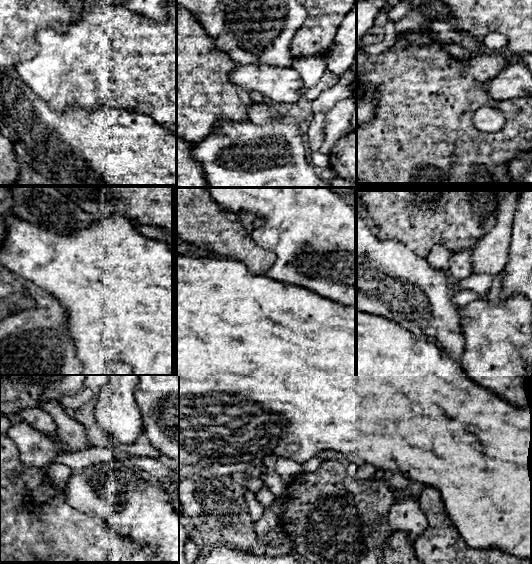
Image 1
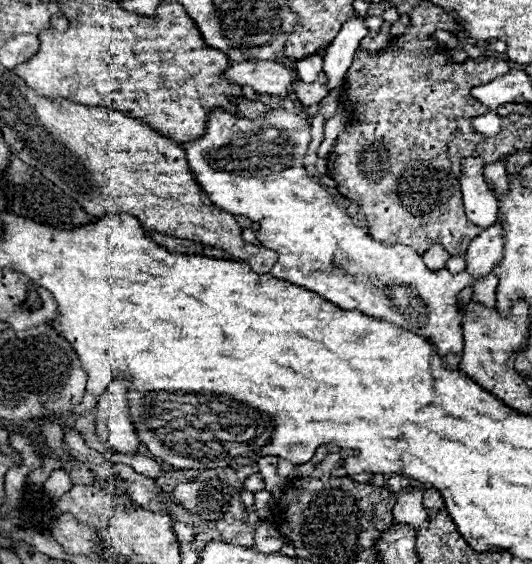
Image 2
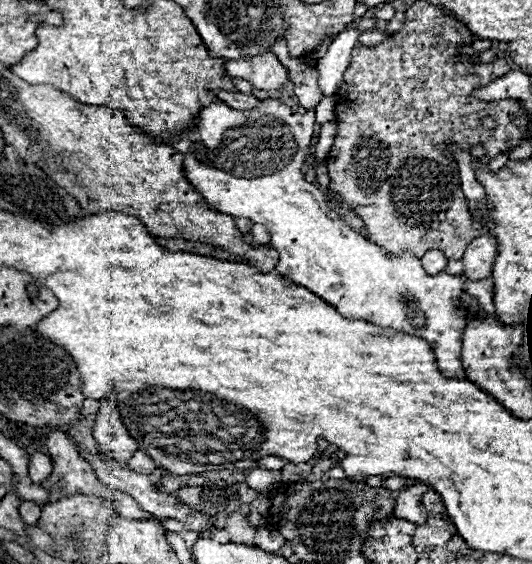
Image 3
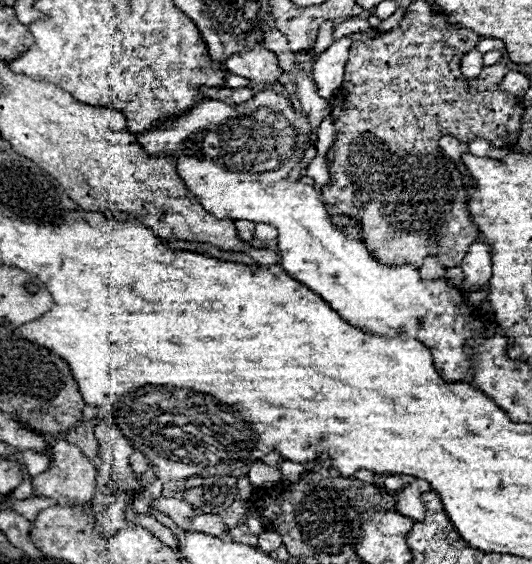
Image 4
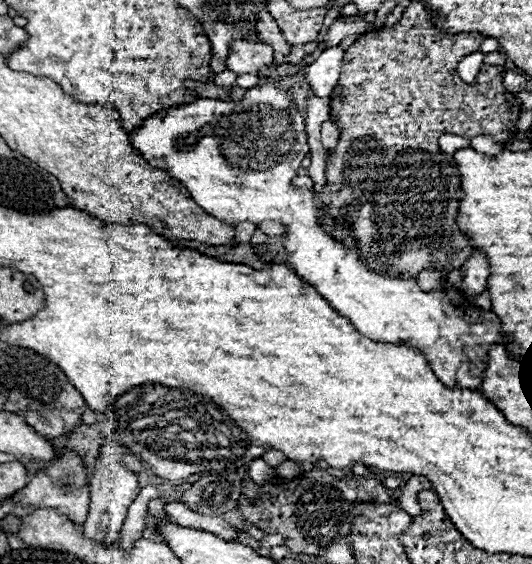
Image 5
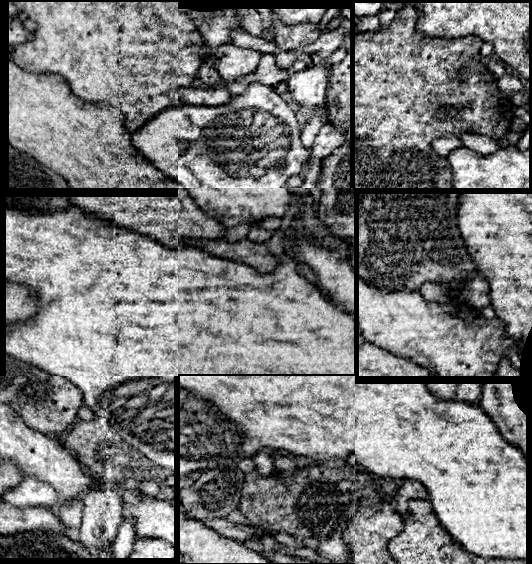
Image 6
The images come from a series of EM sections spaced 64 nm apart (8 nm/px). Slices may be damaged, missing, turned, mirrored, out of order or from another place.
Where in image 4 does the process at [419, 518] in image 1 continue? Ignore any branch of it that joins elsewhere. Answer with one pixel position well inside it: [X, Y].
[409, 503]

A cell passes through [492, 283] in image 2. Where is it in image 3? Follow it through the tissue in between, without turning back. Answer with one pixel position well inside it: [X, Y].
[484, 291]

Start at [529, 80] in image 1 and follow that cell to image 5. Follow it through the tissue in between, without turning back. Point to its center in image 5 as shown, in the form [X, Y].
[514, 83]

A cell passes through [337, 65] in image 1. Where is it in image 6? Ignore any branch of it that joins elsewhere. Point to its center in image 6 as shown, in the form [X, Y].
[307, 89]

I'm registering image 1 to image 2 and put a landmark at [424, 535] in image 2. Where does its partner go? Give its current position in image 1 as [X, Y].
[422, 534]

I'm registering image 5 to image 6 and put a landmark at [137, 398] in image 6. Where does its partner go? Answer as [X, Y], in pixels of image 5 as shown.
[141, 405]

